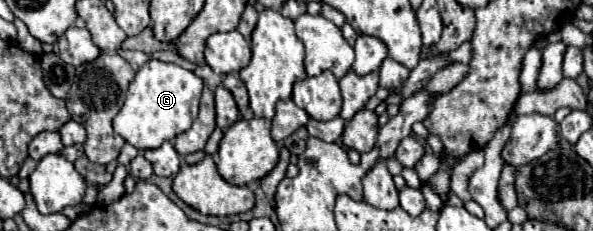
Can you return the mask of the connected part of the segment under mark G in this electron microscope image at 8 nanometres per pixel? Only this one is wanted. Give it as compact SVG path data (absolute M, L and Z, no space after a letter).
M149 59L129 85L127 99L113 119L113 129L139 151L157 149L165 141L173 141L179 133L191 129L193 121L197 119L201 91L203 81L193 71L187 71L175 63Z

